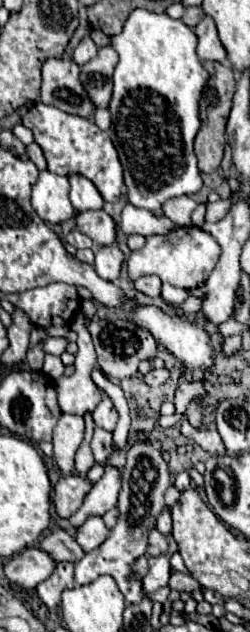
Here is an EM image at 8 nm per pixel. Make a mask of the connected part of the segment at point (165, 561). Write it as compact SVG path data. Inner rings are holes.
M171 533L167 536L167 539L169 542L169 552L165 556L157 556L157 558L149 556L149 572L147 572L145 578L141 578L141 590L147 596L153 594L155 590L167 586L167 582L169 582L169 574L171 574L169 558L177 550L177 543Z

